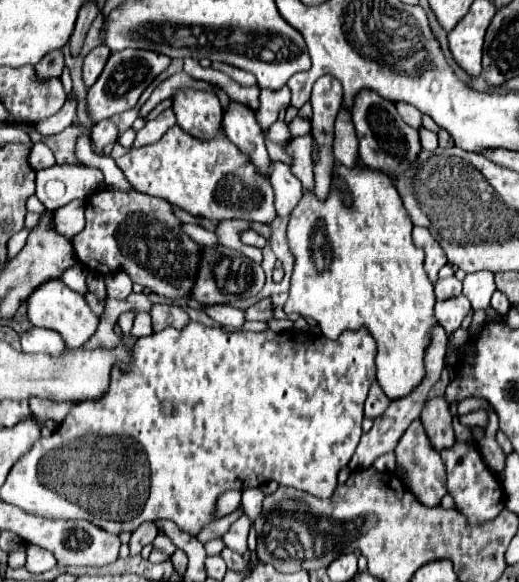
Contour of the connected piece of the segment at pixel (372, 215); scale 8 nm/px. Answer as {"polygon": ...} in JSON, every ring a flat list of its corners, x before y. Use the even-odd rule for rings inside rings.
{"polygon":[[361,161,353,167,345,167,343,163,335,167,333,185,325,201,317,199,315,191,305,191,299,205,289,215,287,225,287,241,295,265,285,311,313,317,329,339,339,337,345,329,359,329,365,325,377,341,377,381,389,399,405,397,417,379,421,379,421,373,425,373,423,355,425,345,429,343,429,329,435,323,433,283,423,269,423,251,411,241,411,229,411,217,407,215,391,177],[345,195,351,203,345,203]]}

